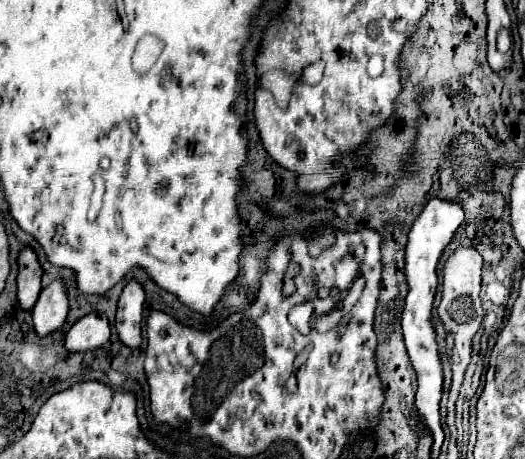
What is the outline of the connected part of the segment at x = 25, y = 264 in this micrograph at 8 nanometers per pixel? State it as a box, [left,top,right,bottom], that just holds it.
[16,249,40,311]

